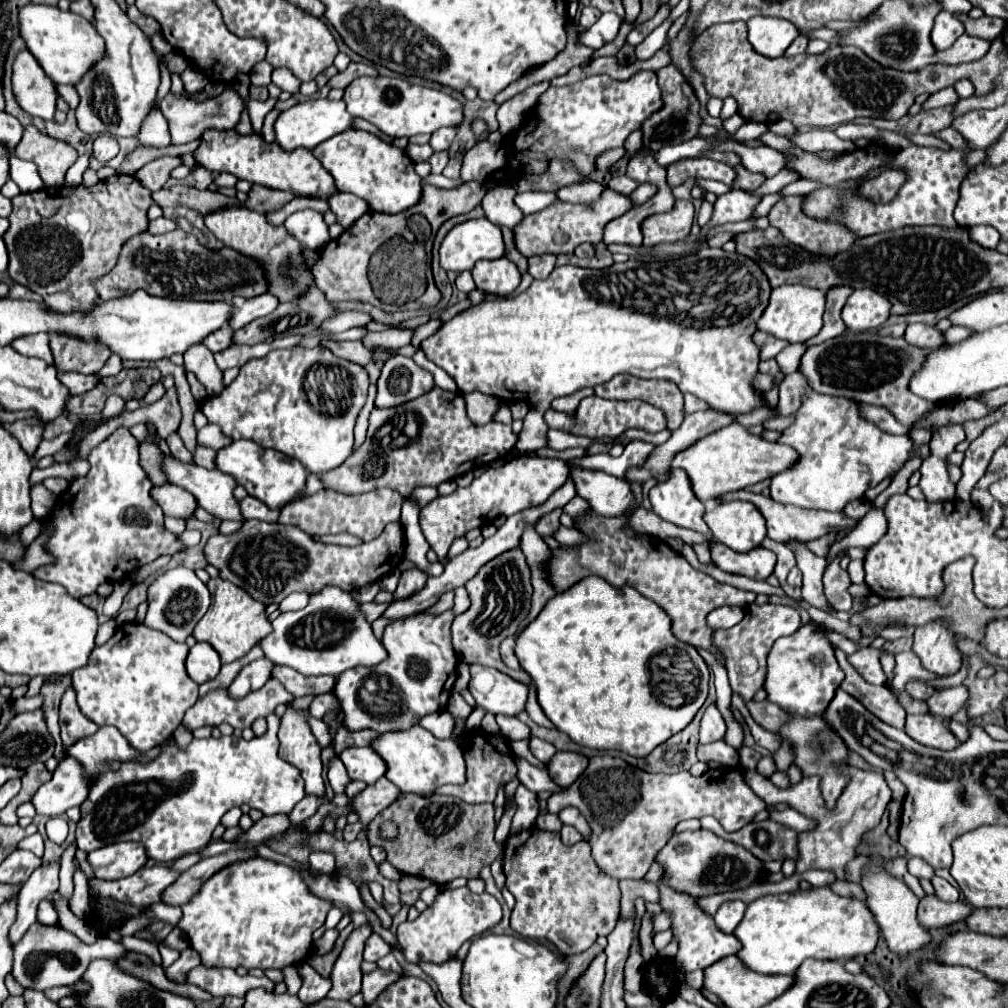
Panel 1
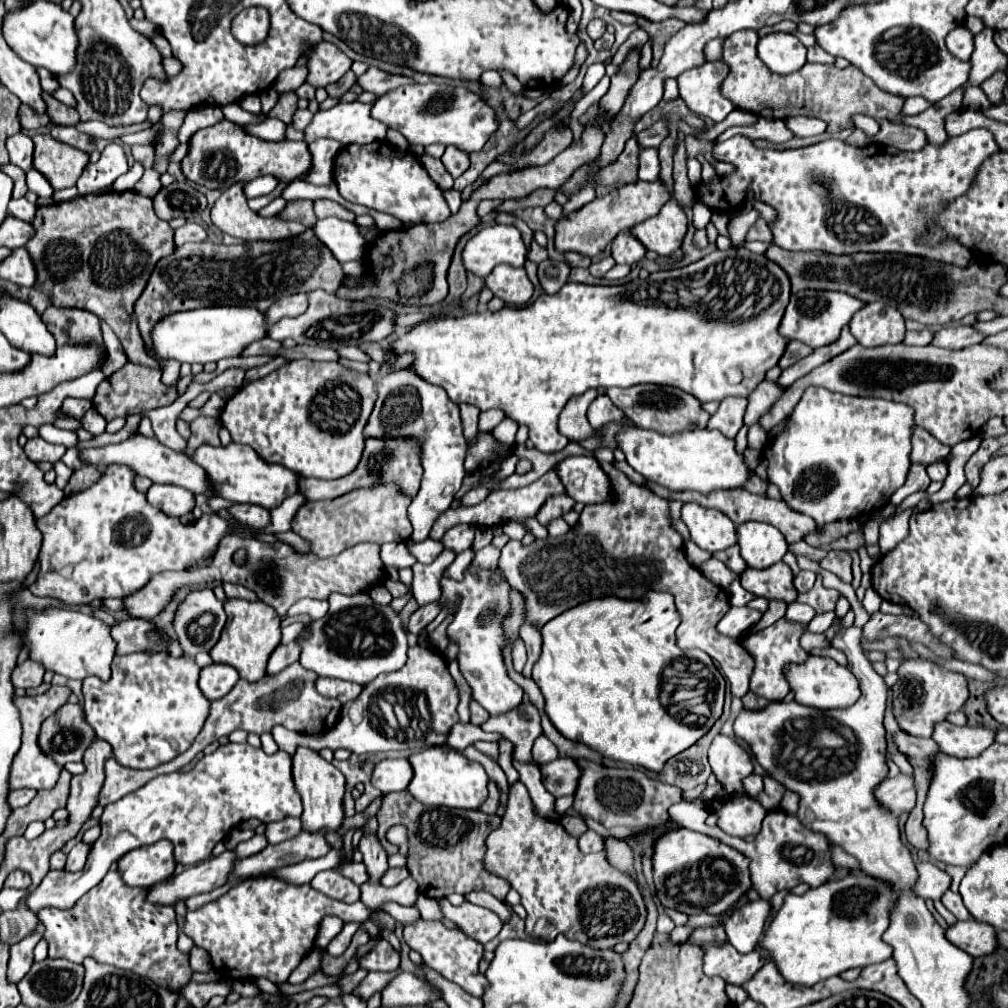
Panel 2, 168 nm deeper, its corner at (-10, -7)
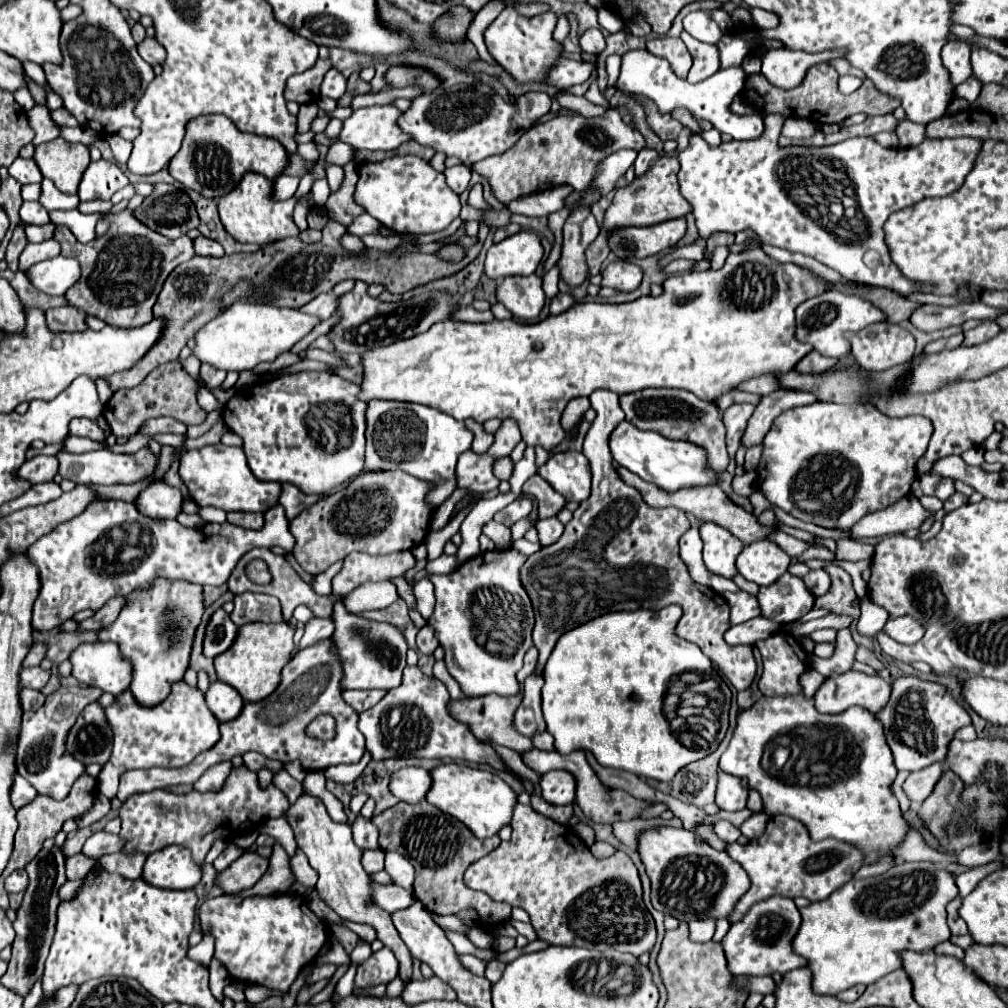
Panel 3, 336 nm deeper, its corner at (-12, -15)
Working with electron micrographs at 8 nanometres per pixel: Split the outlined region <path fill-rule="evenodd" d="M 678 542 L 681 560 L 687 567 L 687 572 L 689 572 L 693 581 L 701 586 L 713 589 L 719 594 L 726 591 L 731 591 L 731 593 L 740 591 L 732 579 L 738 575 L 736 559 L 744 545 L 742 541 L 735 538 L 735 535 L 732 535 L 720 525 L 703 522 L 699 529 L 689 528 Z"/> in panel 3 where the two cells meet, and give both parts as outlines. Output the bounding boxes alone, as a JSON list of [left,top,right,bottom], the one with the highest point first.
[[698,522,744,580],[679,528,739,594]]

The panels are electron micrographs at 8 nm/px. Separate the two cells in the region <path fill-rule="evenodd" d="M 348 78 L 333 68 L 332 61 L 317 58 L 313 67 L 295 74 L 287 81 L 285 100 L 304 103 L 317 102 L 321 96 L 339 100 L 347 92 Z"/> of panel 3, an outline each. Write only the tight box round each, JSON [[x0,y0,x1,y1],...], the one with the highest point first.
[[284,58,333,105],[320,68,347,100]]

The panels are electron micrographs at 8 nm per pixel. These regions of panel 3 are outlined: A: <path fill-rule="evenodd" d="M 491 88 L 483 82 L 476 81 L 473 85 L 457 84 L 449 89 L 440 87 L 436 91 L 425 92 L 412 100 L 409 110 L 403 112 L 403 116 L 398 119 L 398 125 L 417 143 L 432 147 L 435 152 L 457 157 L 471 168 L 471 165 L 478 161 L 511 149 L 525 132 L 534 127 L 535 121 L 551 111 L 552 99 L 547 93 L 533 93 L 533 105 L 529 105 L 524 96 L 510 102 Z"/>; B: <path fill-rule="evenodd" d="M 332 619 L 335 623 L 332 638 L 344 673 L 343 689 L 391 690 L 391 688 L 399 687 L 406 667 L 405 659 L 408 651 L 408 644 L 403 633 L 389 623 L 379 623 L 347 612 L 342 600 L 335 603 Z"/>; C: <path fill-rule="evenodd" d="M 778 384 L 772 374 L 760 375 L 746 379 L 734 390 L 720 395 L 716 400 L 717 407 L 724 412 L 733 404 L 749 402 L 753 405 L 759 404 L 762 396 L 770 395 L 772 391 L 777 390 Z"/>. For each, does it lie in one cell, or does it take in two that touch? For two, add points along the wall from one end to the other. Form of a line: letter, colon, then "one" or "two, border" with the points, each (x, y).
A: one
B: one
C: two, border (734, 390), (754, 392), (761, 396)

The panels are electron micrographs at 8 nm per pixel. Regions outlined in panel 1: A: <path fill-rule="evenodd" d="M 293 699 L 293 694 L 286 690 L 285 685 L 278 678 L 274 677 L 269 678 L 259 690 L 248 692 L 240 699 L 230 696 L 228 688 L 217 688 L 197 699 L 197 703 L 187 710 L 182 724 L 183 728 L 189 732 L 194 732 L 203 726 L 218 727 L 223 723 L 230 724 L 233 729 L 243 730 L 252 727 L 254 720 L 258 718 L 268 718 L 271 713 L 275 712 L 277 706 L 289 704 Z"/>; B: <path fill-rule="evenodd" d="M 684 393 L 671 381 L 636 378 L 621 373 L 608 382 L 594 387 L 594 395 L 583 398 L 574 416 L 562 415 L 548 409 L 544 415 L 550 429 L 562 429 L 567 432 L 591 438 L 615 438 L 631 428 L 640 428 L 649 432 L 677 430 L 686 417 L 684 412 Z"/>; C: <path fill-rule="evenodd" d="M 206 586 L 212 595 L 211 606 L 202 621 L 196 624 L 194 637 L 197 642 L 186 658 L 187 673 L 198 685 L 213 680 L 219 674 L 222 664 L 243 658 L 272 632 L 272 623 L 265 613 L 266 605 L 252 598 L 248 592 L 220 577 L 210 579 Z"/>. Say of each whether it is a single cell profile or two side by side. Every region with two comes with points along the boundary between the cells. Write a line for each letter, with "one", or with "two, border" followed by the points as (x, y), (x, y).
A: one
B: two, border (594, 395), (608, 399), (642, 400), (657, 407), (663, 413), (666, 428)
C: two, border (197, 642), (203, 641), (208, 643), (217, 652), (222, 663)

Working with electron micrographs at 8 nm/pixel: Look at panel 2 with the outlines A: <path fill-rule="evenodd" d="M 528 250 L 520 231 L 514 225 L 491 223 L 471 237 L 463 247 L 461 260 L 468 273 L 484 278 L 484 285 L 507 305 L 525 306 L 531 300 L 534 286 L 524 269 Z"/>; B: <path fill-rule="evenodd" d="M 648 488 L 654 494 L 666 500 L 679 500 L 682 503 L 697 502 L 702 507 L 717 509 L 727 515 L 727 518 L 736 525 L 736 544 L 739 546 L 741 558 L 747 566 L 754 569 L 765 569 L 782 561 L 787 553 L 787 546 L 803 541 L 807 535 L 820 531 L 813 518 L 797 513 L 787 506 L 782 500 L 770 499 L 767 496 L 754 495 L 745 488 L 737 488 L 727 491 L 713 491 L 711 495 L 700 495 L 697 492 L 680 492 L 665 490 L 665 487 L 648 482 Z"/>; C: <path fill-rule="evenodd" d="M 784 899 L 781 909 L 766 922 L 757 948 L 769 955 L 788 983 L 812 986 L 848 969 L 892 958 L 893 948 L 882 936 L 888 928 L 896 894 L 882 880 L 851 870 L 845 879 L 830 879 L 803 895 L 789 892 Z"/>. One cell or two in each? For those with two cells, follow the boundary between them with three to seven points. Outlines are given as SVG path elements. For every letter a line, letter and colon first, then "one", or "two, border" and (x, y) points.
A: two, border (522, 267), (500, 263), (484, 278)
B: two, border (736, 525), (748, 520), (768, 522), (782, 535), (788, 544)
C: one

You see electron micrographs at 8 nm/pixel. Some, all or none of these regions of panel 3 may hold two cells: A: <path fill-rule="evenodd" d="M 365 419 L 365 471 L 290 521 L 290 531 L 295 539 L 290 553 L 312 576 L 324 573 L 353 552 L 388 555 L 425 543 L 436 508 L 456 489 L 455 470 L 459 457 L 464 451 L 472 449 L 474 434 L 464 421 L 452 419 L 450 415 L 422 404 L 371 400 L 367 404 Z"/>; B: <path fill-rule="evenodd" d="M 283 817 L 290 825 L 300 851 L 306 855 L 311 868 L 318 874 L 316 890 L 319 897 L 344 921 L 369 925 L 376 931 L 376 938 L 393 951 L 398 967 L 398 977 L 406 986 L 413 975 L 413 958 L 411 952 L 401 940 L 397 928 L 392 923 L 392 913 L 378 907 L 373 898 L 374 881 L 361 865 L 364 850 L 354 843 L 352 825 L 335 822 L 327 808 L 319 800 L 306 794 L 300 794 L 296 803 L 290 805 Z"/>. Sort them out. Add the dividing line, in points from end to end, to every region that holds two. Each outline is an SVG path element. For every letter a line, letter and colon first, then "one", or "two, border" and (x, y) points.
A: two, border (365, 471), (399, 469), (431, 482), (433, 487), (428, 492), (426, 499), (435, 508)
B: one

